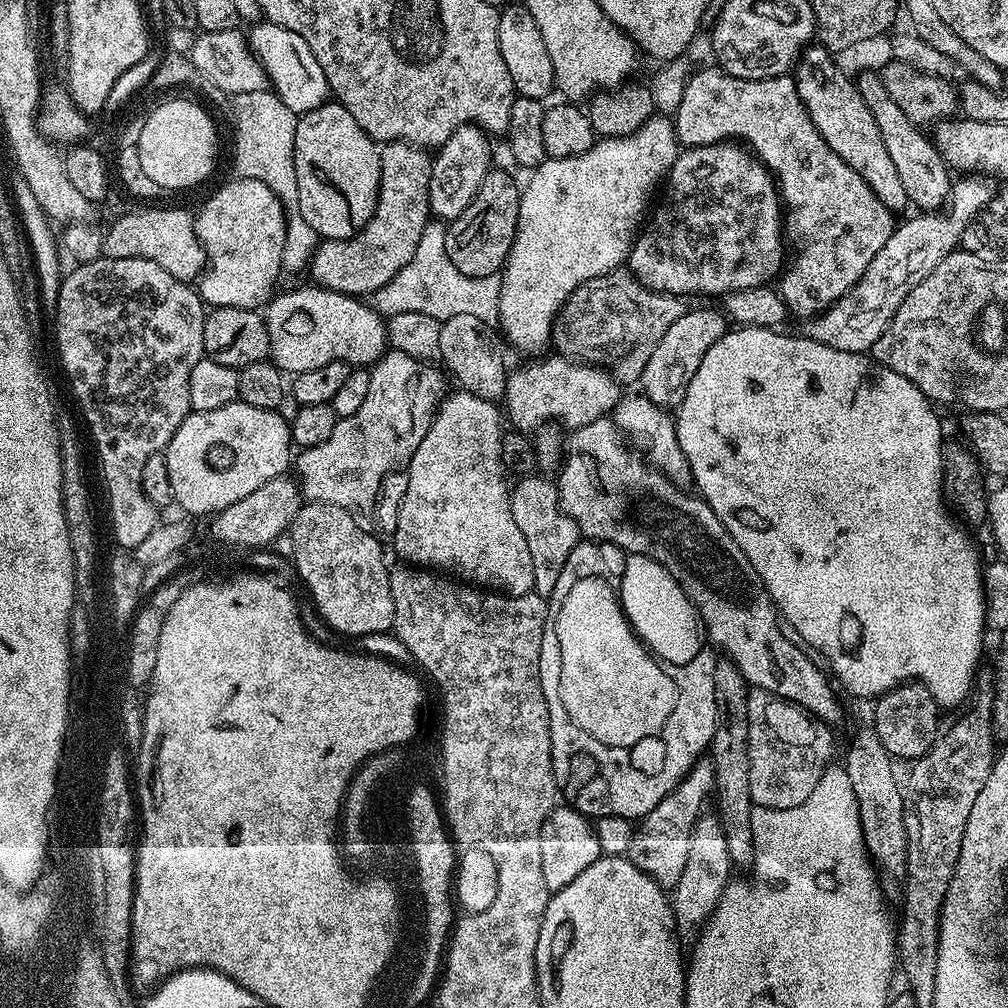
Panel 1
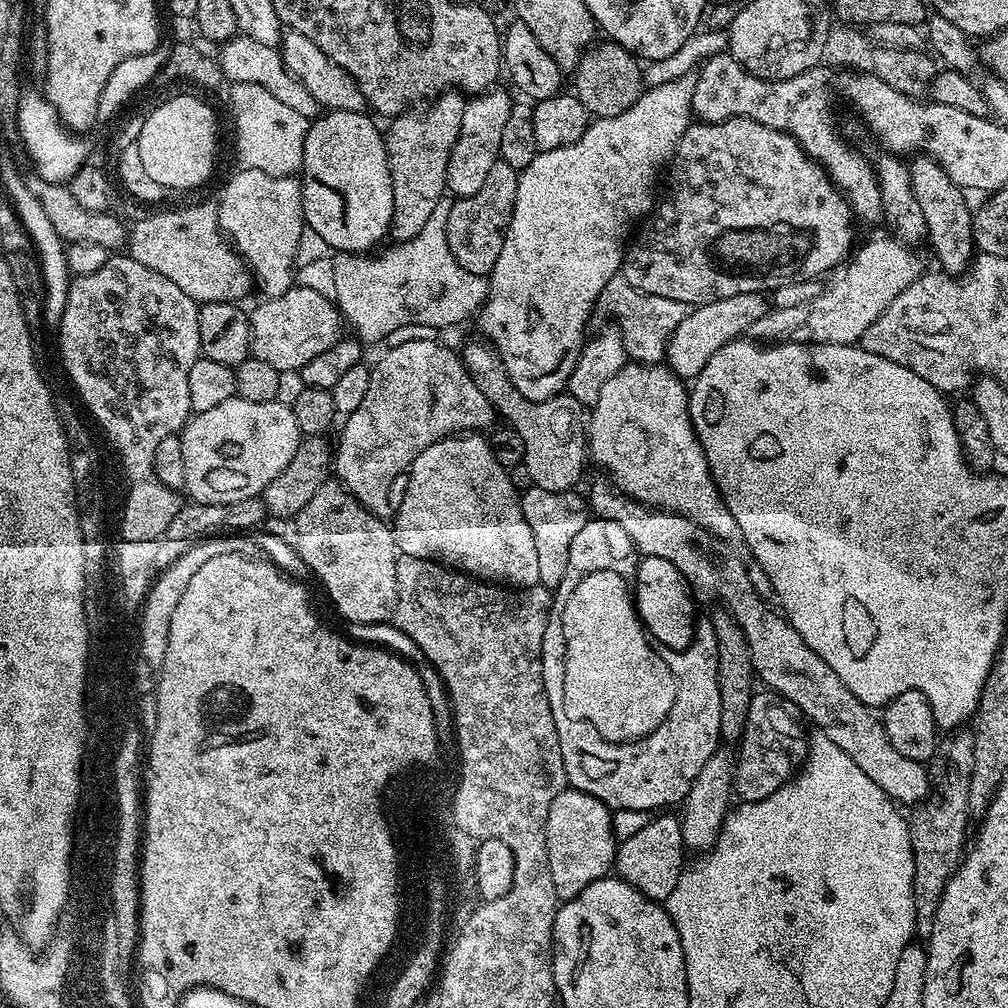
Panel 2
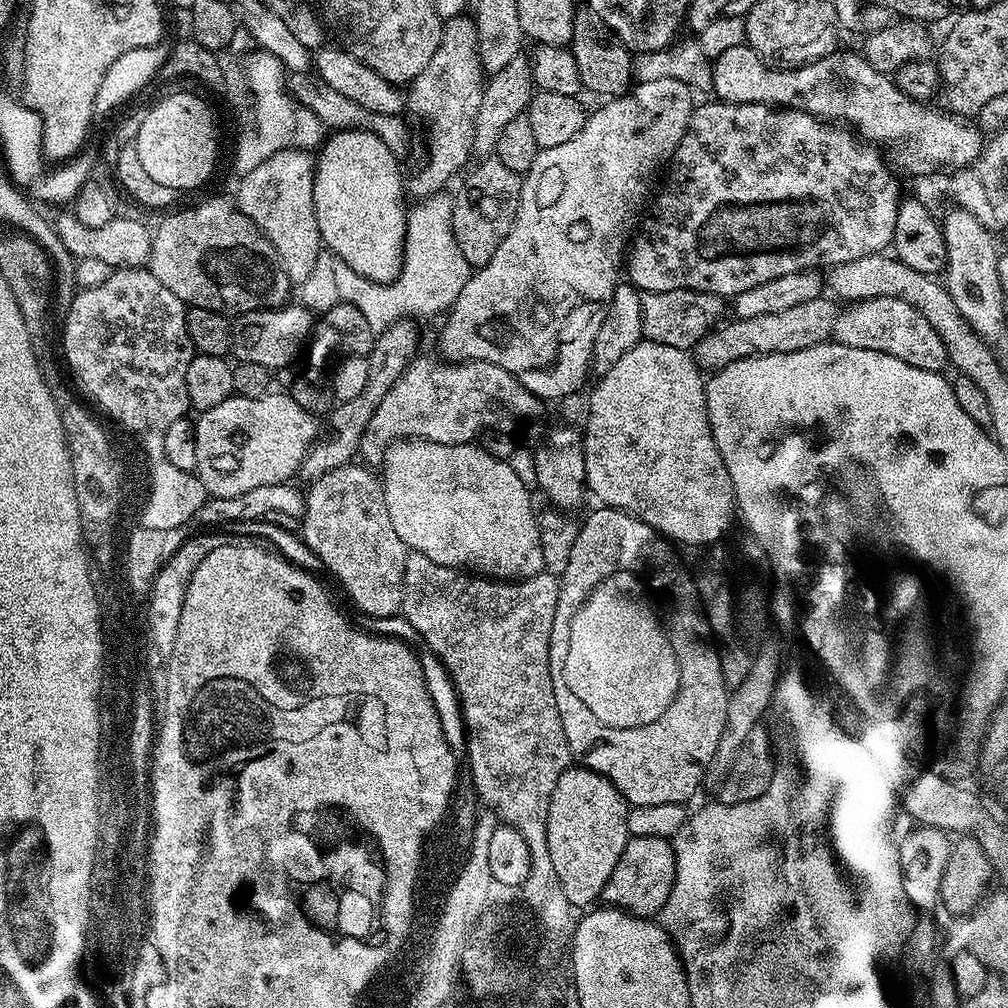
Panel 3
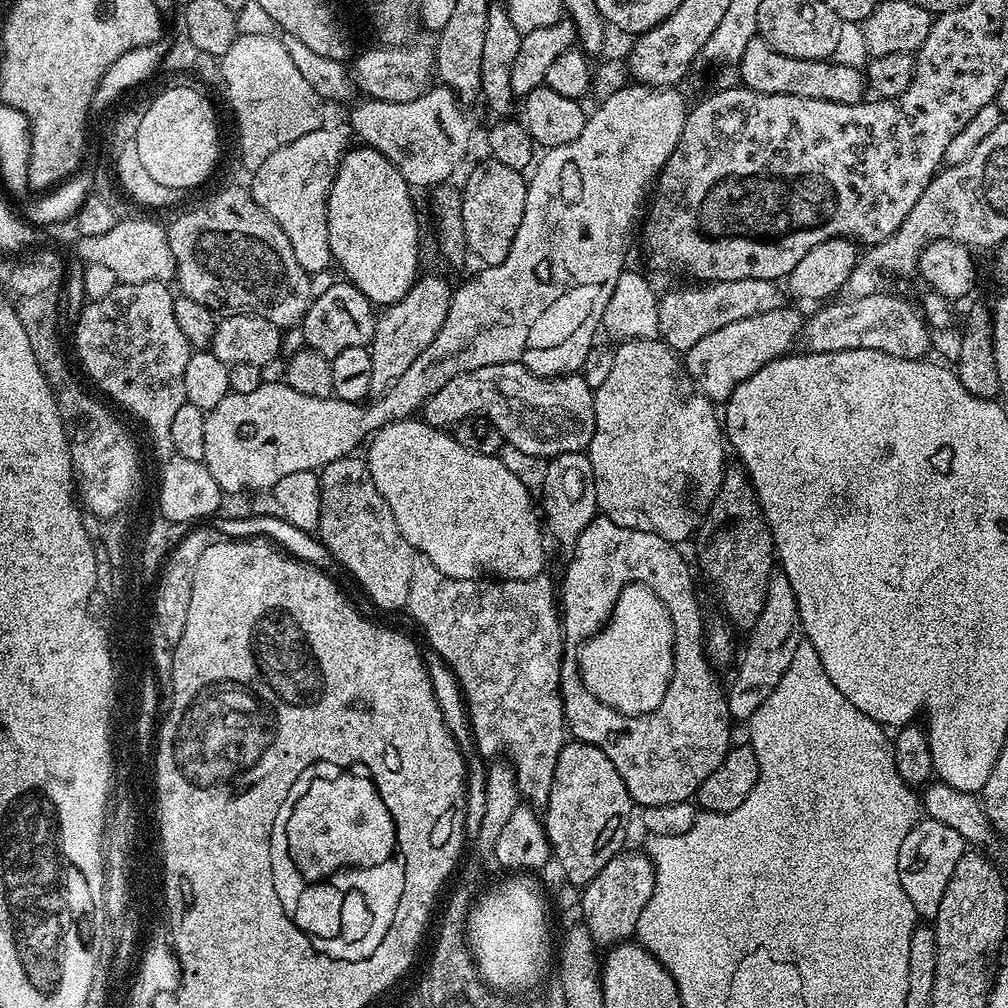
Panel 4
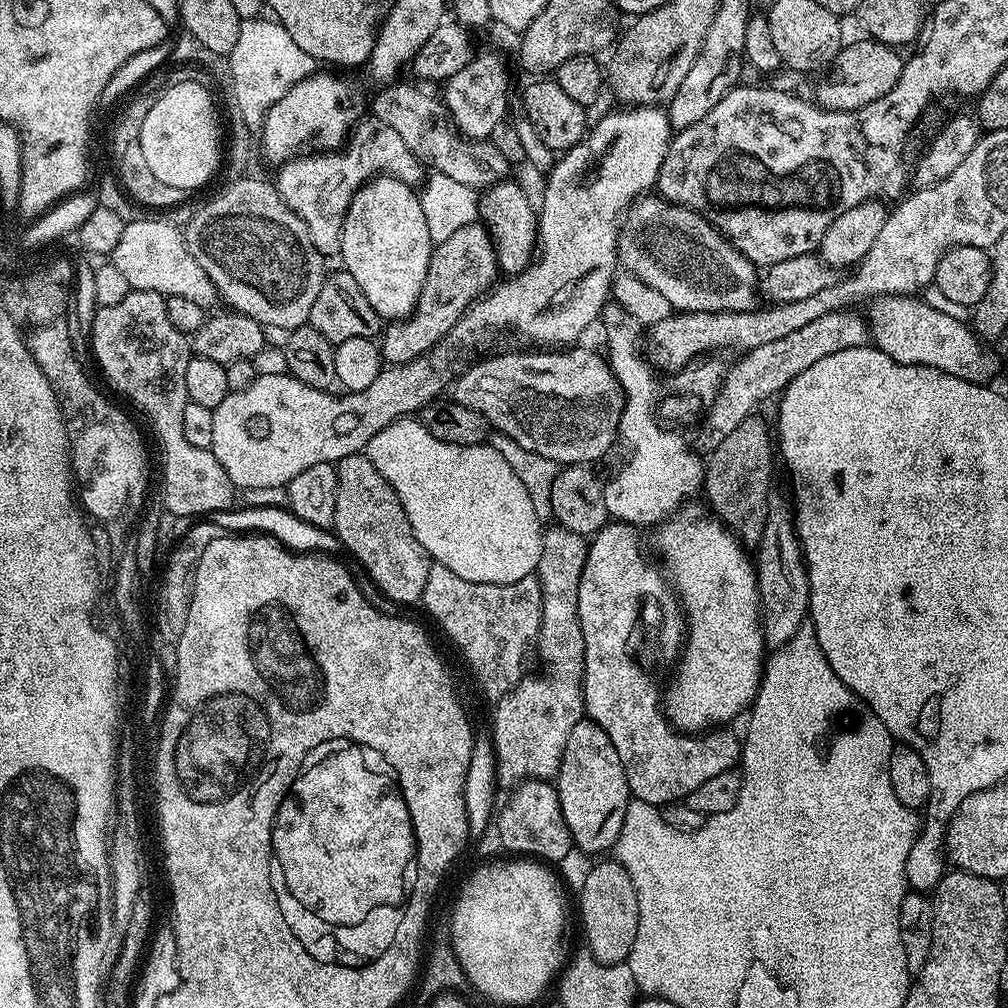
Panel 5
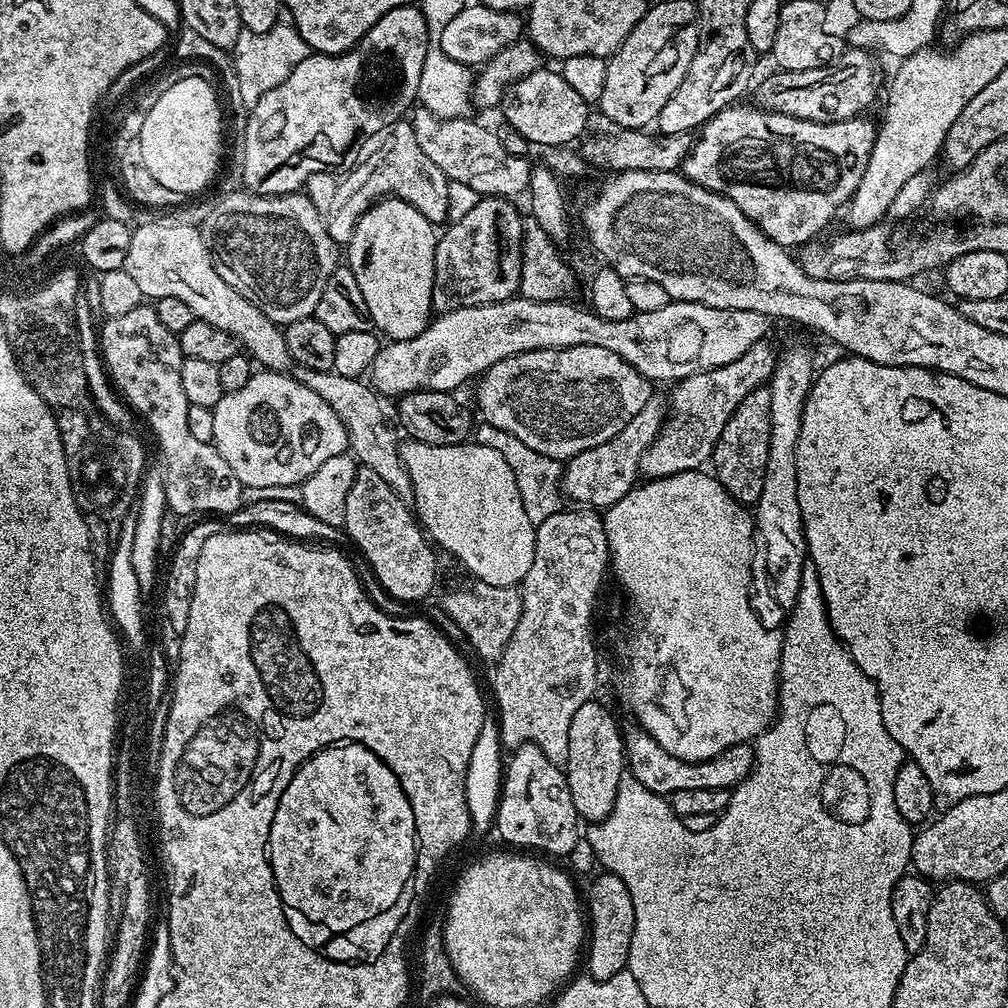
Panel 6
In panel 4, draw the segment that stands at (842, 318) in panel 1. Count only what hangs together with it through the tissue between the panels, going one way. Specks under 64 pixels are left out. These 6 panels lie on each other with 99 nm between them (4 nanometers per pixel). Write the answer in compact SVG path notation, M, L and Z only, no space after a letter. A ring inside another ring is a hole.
M785 306L766 310L762 314L754 314L754 318L749 321L746 318L738 318L738 322L730 322L730 326L722 326L722 330L706 334L706 338L698 338L698 343L690 346L687 355L692 358L696 356L696 384L700 387L697 388L699 395L713 402L727 402L733 390L746 378L750 378L762 366L766 366L791 349L788 347L798 340L805 323L805 317L803 315L800 317L798 309Z

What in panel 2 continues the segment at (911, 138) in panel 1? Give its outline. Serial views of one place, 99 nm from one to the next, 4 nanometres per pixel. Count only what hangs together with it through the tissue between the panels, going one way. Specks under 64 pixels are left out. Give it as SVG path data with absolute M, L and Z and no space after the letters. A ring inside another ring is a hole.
M923 154L911 157L908 164L910 174L910 186L914 186L914 198L922 205L922 215L926 218L926 230L928 231L927 243L932 243L936 251L936 260L941 269L949 274L960 274L971 265L974 259L974 245L972 243L972 212L968 209L968 200L965 189L954 183L950 174L938 166L936 160Z

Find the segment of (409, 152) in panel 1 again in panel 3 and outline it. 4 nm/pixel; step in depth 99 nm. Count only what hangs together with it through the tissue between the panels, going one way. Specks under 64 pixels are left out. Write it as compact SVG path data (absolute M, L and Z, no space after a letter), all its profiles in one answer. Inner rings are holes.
M461 14L444 21L444 34L438 50L434 50L434 58L412 79L406 92L406 108L413 112L422 123L428 127L428 161L417 170L413 176L406 180L406 188L416 198L423 198L435 192L445 191L449 187L452 175L468 160L468 155L473 155L474 149L474 122L478 122L478 109L482 106L482 94L486 83L486 73L480 64L478 54L478 30L476 21L471 15Z

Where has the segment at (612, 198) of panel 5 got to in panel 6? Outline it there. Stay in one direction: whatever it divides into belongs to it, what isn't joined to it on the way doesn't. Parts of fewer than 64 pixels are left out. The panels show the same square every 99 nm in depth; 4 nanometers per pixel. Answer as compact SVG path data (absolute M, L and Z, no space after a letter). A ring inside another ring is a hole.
M253 371L250 382L246 382L246 386L242 386L242 390L225 392L218 402L218 406L212 409L212 413L214 414L214 438L212 443L215 444L218 454L222 454L222 458L226 458L226 462L230 465L230 470L234 470L234 474L240 480L241 485L246 487L300 486L304 483L304 480L310 478L318 470L322 462L328 458L333 458L334 455L344 454L348 448L348 435L338 418L338 414L334 414L334 410L330 410L327 402L322 398L318 398L318 394L314 394L314 390L310 390L302 382L298 382L295 375L288 372Z

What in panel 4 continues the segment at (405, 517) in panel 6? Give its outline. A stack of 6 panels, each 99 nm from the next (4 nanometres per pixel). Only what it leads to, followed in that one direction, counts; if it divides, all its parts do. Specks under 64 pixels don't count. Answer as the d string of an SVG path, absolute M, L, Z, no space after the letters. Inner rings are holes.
M349 454L330 462L319 469L321 490L321 516L318 539L328 548L329 554L337 565L341 564L358 583L364 592L380 608L407 609L410 594L411 578L418 563L415 548L402 538L402 530L398 530L398 522L394 522L394 514L378 494L378 486L374 486L374 478L370 478L367 459L360 454Z

